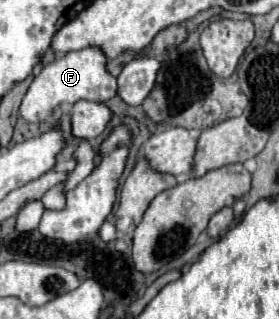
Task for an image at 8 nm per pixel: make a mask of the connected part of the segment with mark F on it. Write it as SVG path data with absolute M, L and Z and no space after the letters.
M84 48L68 52L60 58L54 58L48 66L42 68L42 72L34 78L30 84L22 106L20 116L26 122L40 124L48 120L56 106L60 104L76 104L78 100L94 100L94 102L106 102L116 96L116 78L106 72L106 56L98 48Z

